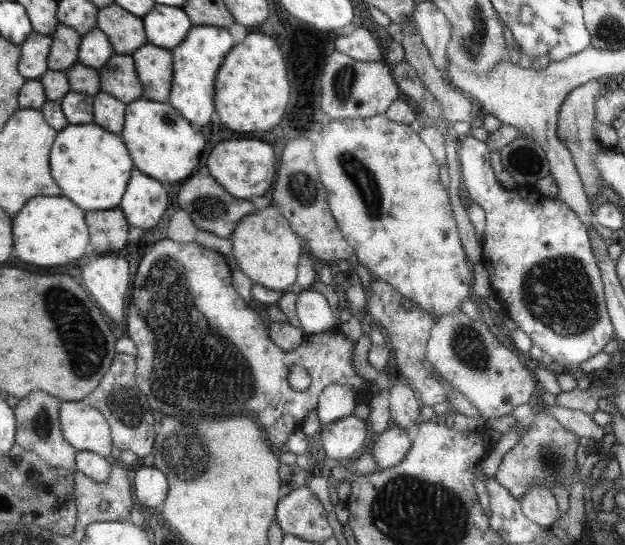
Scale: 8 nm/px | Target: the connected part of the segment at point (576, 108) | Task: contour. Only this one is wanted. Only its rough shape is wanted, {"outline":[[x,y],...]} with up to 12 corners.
{"outline":[[599,82],[573,88],[561,101],[556,135],[572,156],[591,200],[600,193],[592,156]]}

